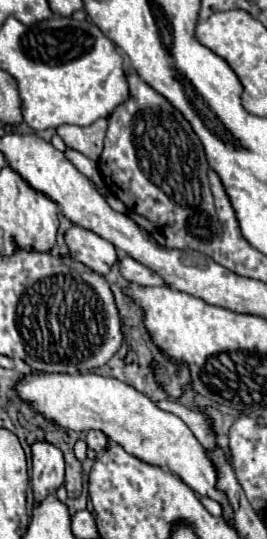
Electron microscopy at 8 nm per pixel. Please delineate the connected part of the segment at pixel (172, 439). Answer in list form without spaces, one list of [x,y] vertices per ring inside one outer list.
[[[32,371],[24,375],[16,383],[16,393],[20,401],[28,403],[32,411],[40,413],[44,419],[72,431],[90,431],[100,429],[106,437],[124,447],[126,453],[158,467],[166,467],[172,473],[180,475],[182,481],[196,493],[206,495],[218,501],[224,509],[224,517],[232,523],[232,507],[222,491],[216,489],[218,471],[212,461],[206,457],[204,447],[192,435],[188,425],[162,409],[156,407],[146,395],[136,391],[134,387],[96,373],[86,375],[62,375],[62,373],[38,373]]]

